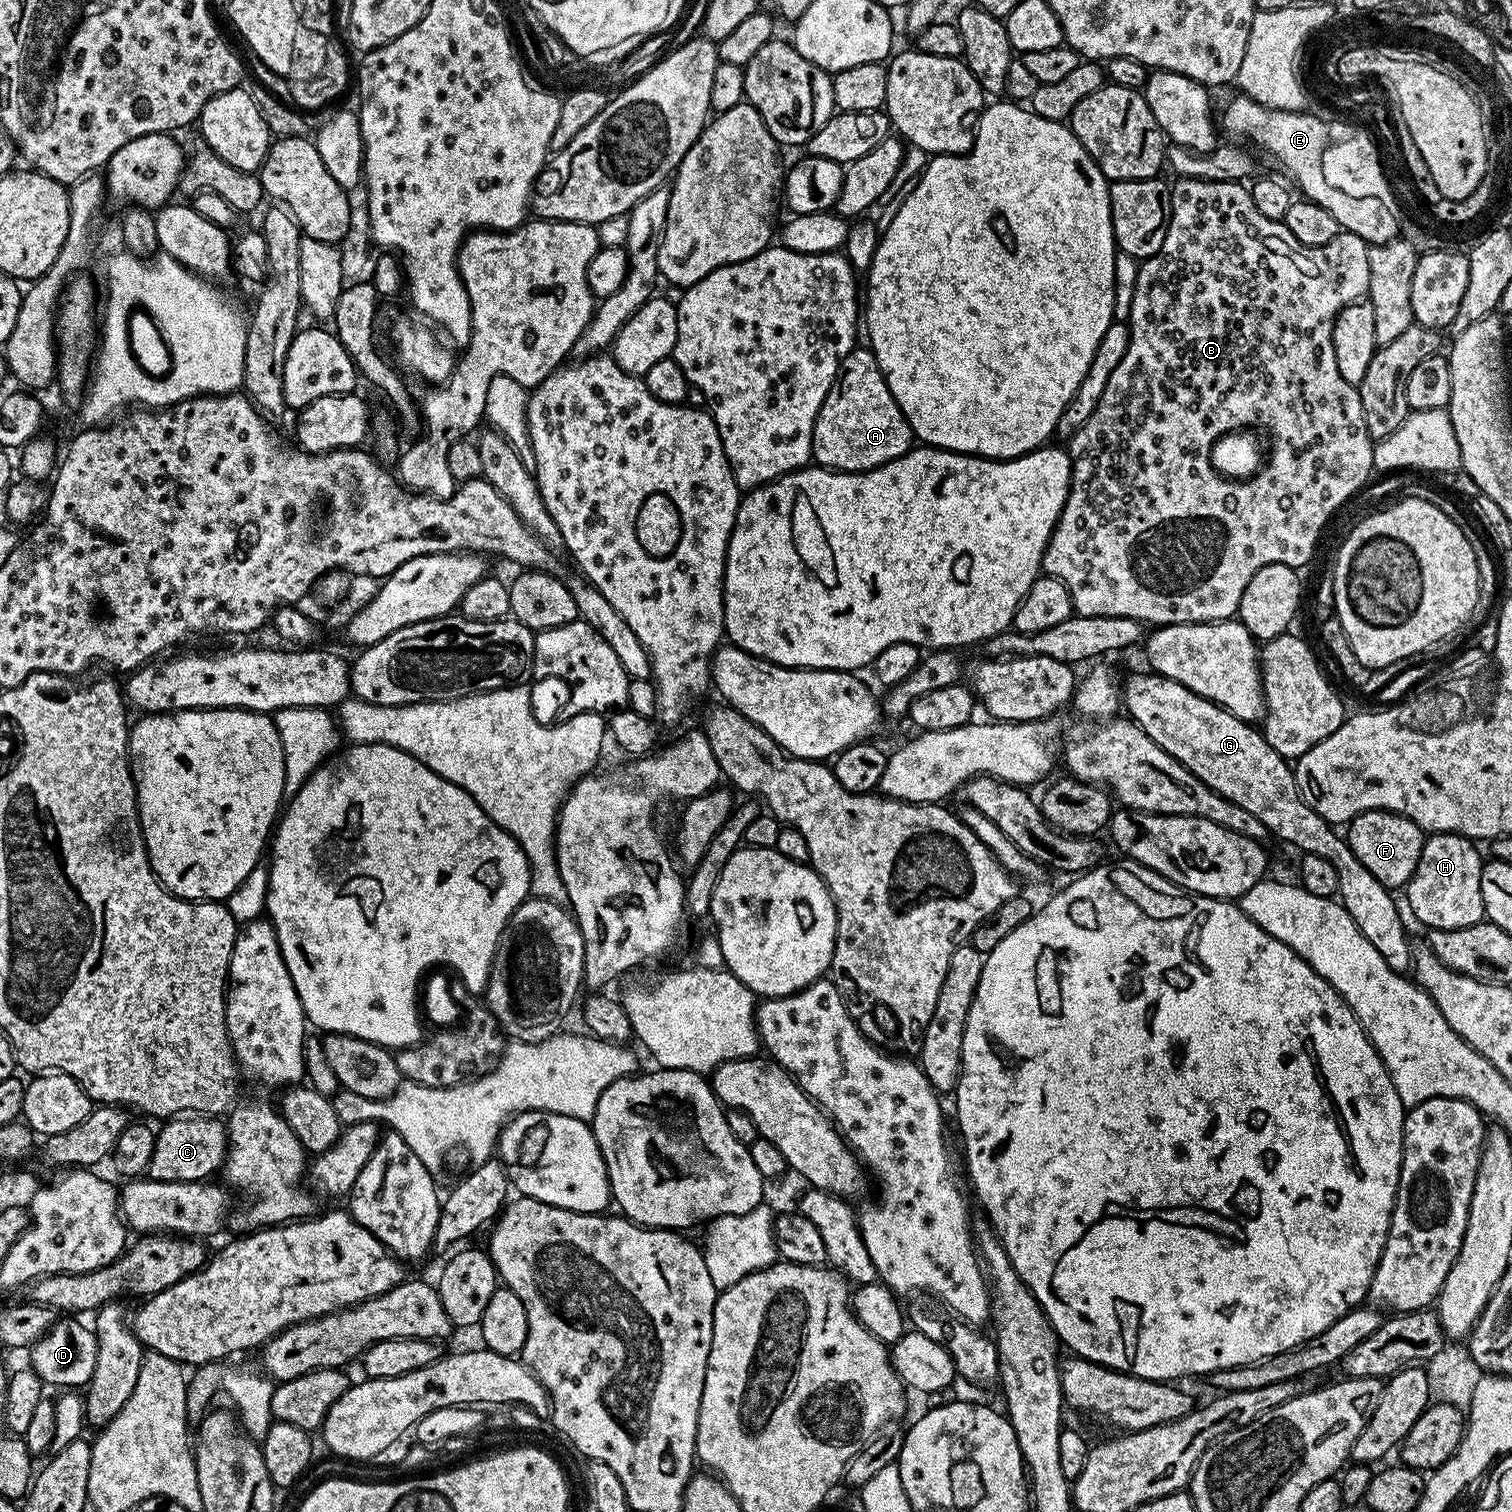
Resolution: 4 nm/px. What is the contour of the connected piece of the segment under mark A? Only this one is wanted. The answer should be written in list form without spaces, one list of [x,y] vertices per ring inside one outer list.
[[[871,347],[853,348],[852,353],[841,362],[836,381],[832,383],[822,402],[822,410],[818,410],[812,435],[812,460],[819,467],[831,468],[838,472],[869,472],[894,458],[905,456],[913,447],[914,437],[910,422],[906,422],[898,402],[894,402],[894,394],[890,394],[890,386],[886,386],[886,378],[874,358]]]

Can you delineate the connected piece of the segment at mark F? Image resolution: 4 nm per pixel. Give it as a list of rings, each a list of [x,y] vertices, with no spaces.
[[[1363,812],[1348,821],[1346,839],[1350,850],[1382,882],[1389,890],[1403,889],[1418,866],[1419,854],[1426,836],[1422,829],[1413,821],[1399,816],[1397,812]]]

